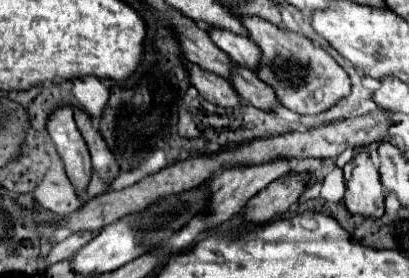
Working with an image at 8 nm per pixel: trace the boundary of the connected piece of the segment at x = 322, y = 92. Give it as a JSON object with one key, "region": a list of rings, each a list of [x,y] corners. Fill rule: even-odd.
{"region":[[[242,18],[242,24],[246,24],[250,38],[262,50],[262,64],[258,68],[260,80],[276,90],[282,106],[288,110],[298,114],[320,114],[350,94],[350,76],[346,70],[320,46],[312,46],[312,42],[302,34],[278,30],[262,18]]]}

